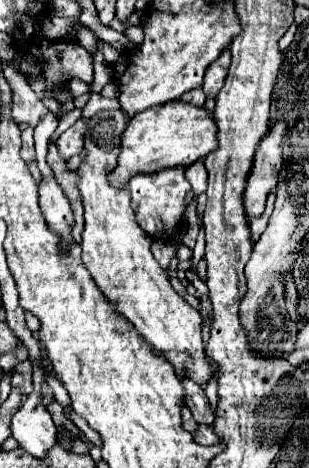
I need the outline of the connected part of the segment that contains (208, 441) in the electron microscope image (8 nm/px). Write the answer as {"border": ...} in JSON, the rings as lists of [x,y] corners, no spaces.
{"border":[[[199,425],[199,429],[195,431],[195,443],[199,445],[217,445],[219,437],[213,433],[213,429],[209,425]]]}

